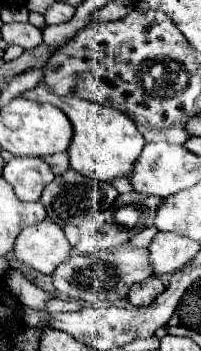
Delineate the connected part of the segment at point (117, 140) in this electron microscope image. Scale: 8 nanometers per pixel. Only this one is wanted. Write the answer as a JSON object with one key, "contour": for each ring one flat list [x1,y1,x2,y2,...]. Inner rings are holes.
{"contour":[[39,84,37,88,33,88,29,92,23,92,23,96,29,100,35,100,35,102,55,104,57,108,61,108,67,114,67,118,73,124,69,162,75,172,79,172,81,176,93,178,97,182,113,182,115,178,131,176,135,162,145,146,145,140,143,140,141,132,137,130,137,126,133,124,133,120,129,120,129,116,125,116,123,112,119,112,111,106,99,106,89,100,71,98,71,96,55,96,43,84]]}

